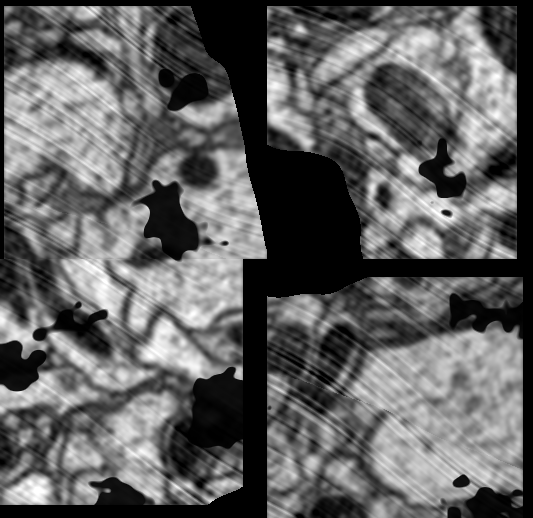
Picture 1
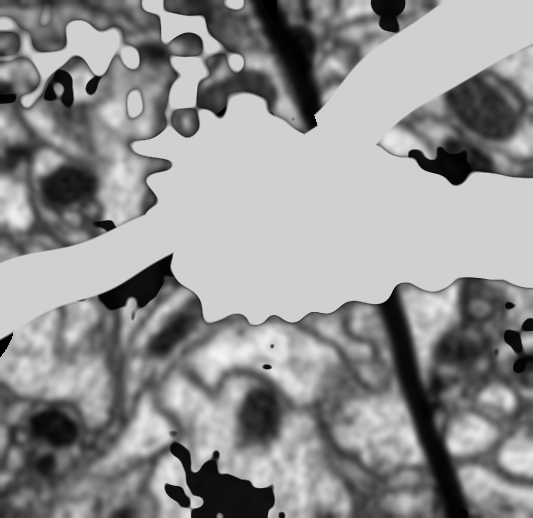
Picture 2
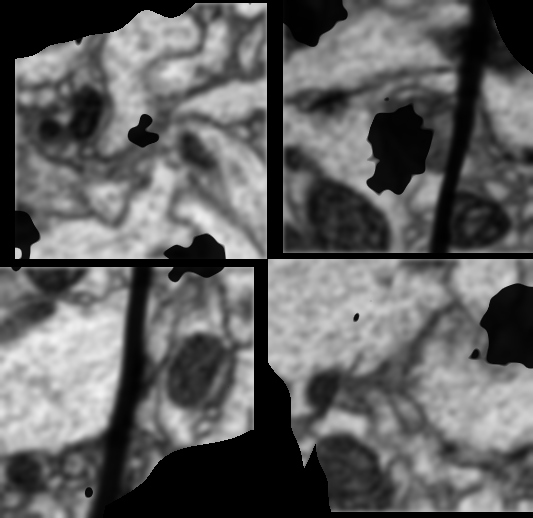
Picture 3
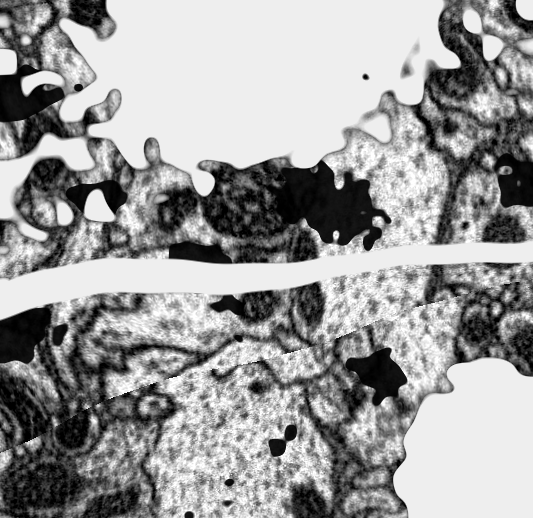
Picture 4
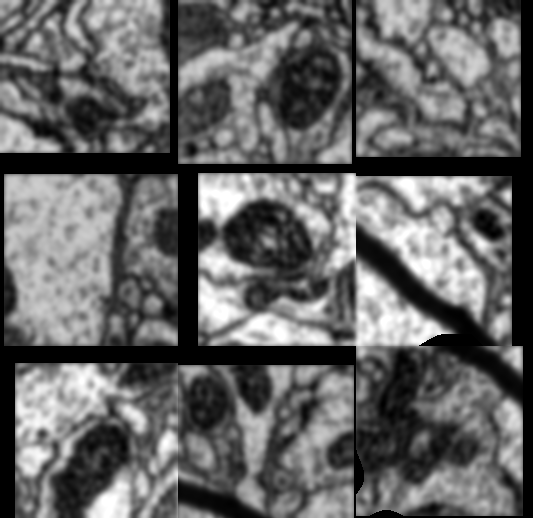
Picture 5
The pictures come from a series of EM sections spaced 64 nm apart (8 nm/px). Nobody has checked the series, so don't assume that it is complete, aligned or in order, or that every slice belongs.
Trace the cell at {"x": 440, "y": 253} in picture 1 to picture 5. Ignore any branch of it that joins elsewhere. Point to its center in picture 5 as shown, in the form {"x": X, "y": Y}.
{"x": 31, "y": 460}

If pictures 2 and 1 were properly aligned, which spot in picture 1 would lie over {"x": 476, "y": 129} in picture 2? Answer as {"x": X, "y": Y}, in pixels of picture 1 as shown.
{"x": 302, "y": 361}

